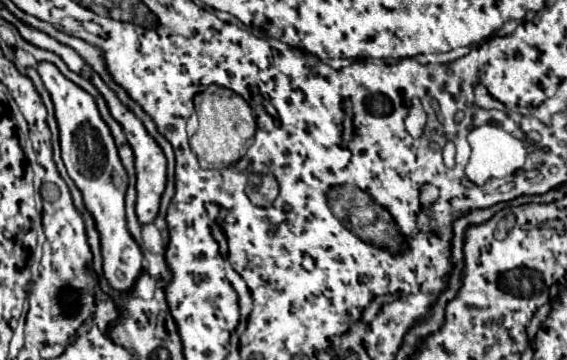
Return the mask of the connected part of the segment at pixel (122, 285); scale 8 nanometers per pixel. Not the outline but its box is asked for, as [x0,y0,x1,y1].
[36,63,142,291]

